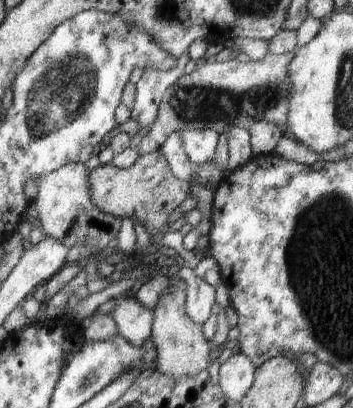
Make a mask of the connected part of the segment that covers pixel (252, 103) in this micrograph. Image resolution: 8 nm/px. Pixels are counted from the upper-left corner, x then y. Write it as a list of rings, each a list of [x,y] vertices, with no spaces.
[[[293,52],[271,54],[256,61],[217,62],[208,57],[206,63],[181,77],[163,95],[155,123],[147,139],[136,147],[140,155],[161,151],[167,137],[178,130],[214,130],[219,136],[232,128],[249,130],[257,121],[269,121],[286,131],[290,101],[289,63]]]

